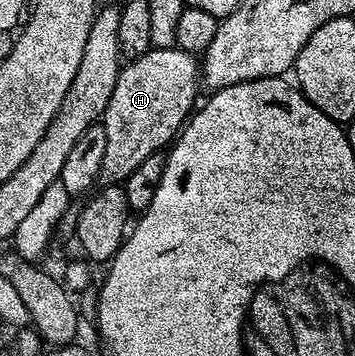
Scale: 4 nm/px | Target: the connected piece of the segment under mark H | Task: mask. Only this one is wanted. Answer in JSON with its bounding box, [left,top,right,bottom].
[102,48,201,182]

